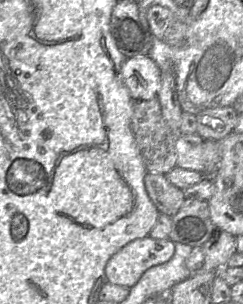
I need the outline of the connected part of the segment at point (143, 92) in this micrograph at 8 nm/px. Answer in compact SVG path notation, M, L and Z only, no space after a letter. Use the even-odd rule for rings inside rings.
M148 55L126 58L121 72L123 82L134 101L157 97L161 86L161 69Z

